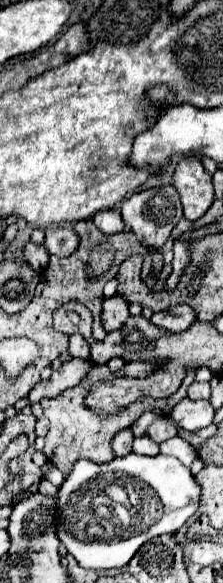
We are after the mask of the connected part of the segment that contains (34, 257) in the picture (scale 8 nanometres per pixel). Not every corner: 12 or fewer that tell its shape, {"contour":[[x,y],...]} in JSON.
{"contour":[[27,243],[25,261],[41,273],[49,263],[49,251],[43,245]]}

